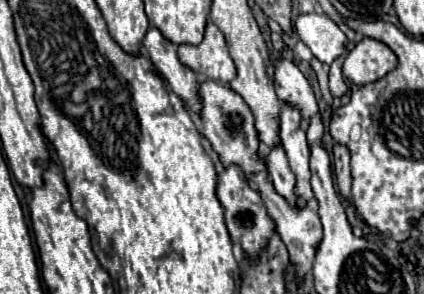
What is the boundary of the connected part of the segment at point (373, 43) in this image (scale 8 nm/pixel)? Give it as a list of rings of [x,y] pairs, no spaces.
[[[362,38],[346,56],[342,74],[358,84],[364,86],[368,82],[384,78],[390,70],[396,68],[396,54],[384,44],[374,38]]]

